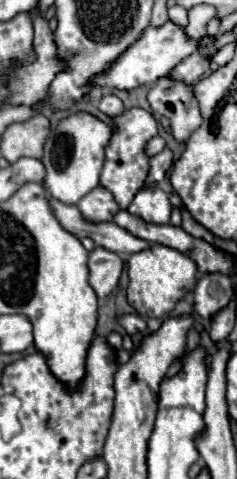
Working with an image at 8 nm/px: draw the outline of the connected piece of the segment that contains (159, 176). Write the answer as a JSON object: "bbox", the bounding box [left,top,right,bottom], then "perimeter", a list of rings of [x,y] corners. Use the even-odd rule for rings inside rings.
{"bbox":[146,146,174,184],"perimeter":[[[166,146],[160,154],[156,154],[156,156],[150,158],[150,176],[148,176],[146,182],[154,184],[154,182],[158,182],[158,180],[164,180],[164,176],[166,176],[166,172],[170,170],[172,162],[174,162],[172,150]]]}

